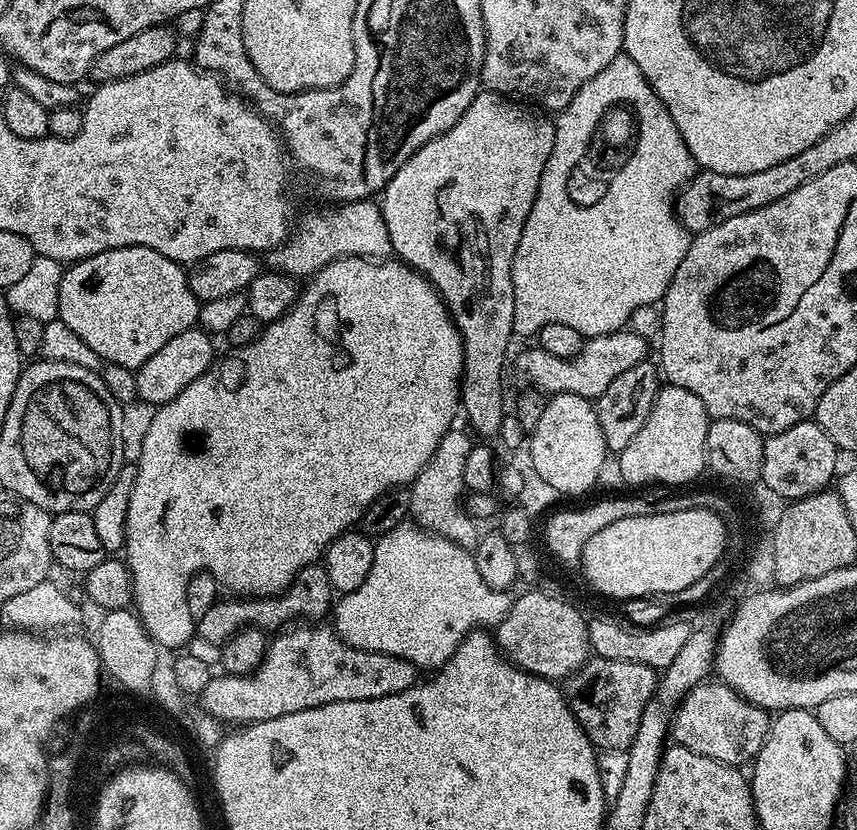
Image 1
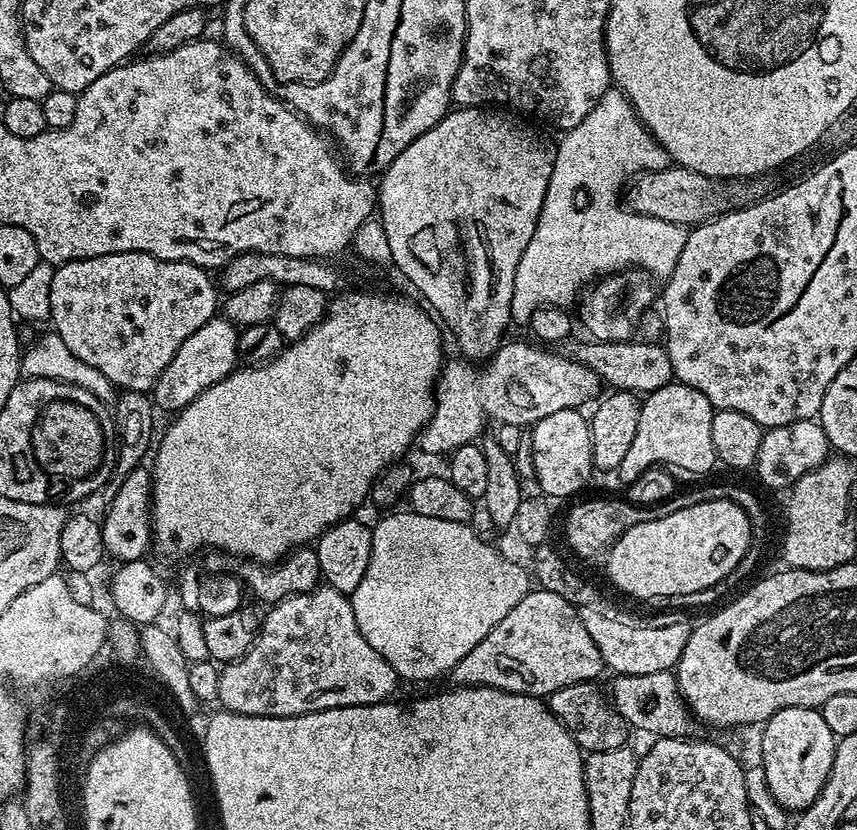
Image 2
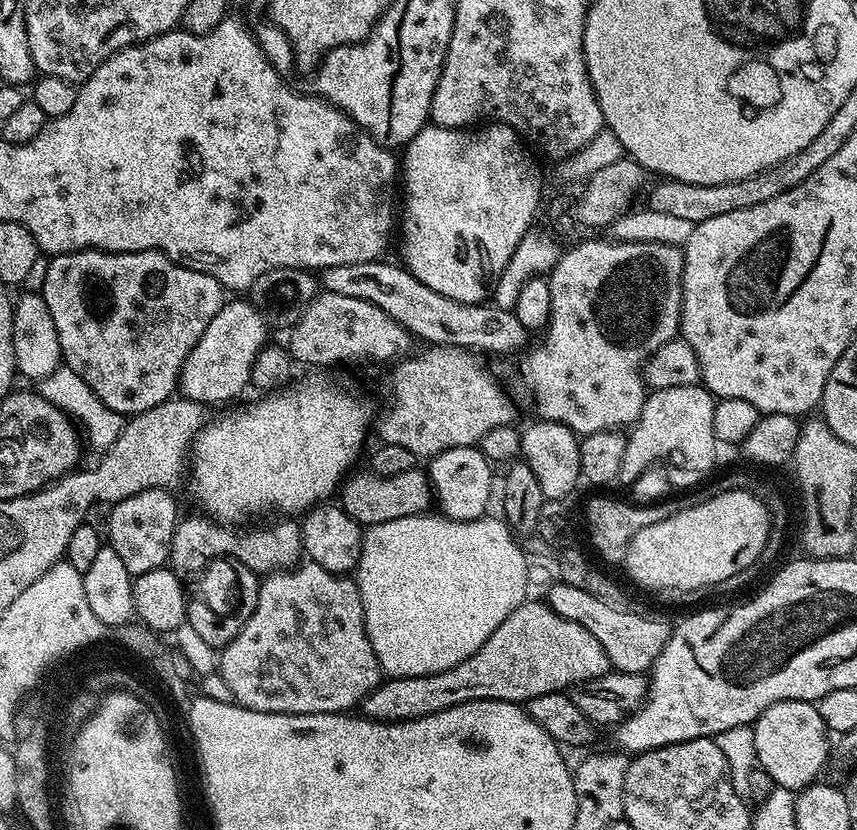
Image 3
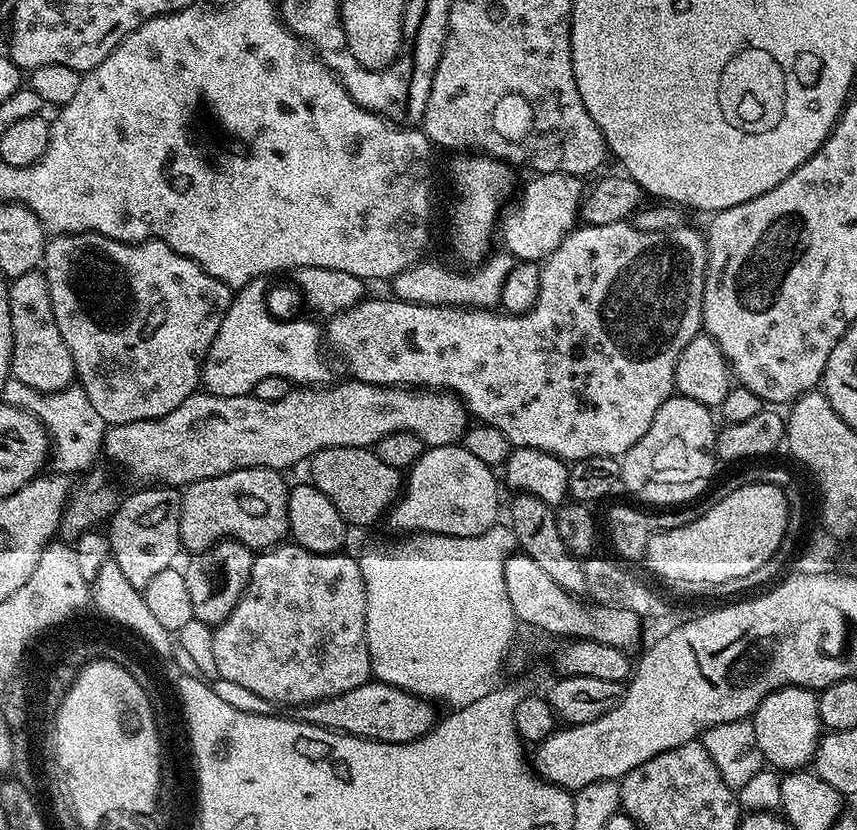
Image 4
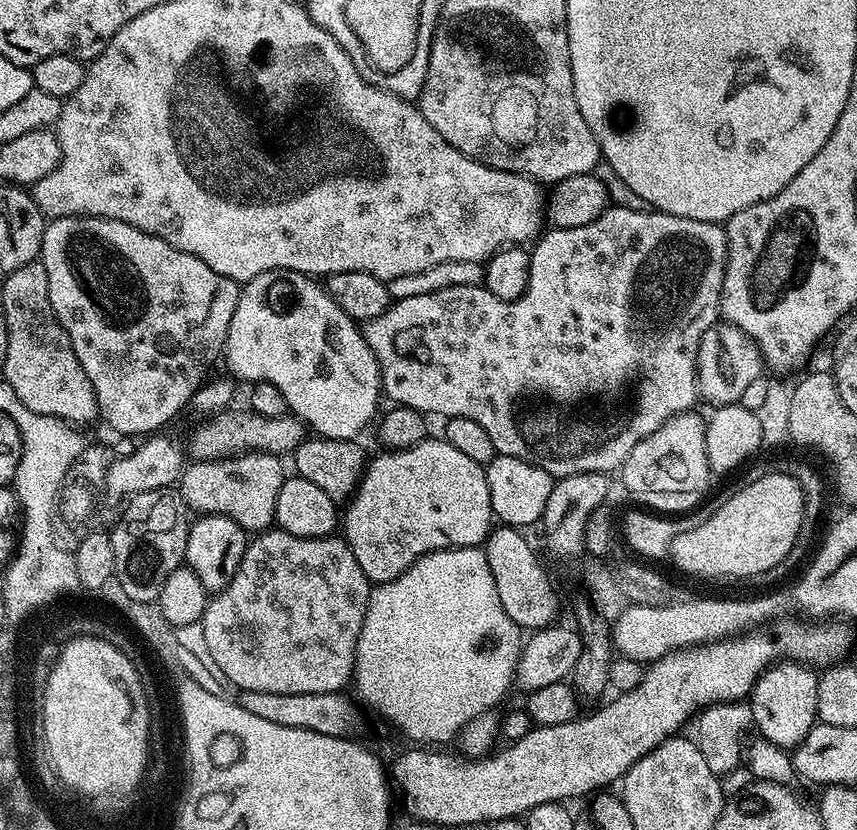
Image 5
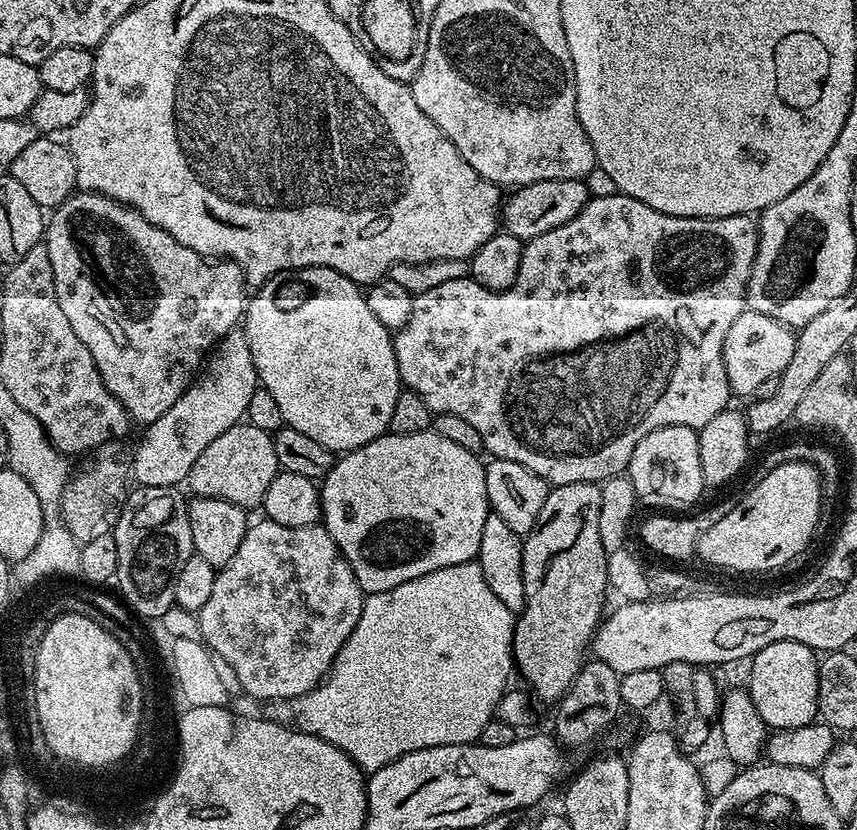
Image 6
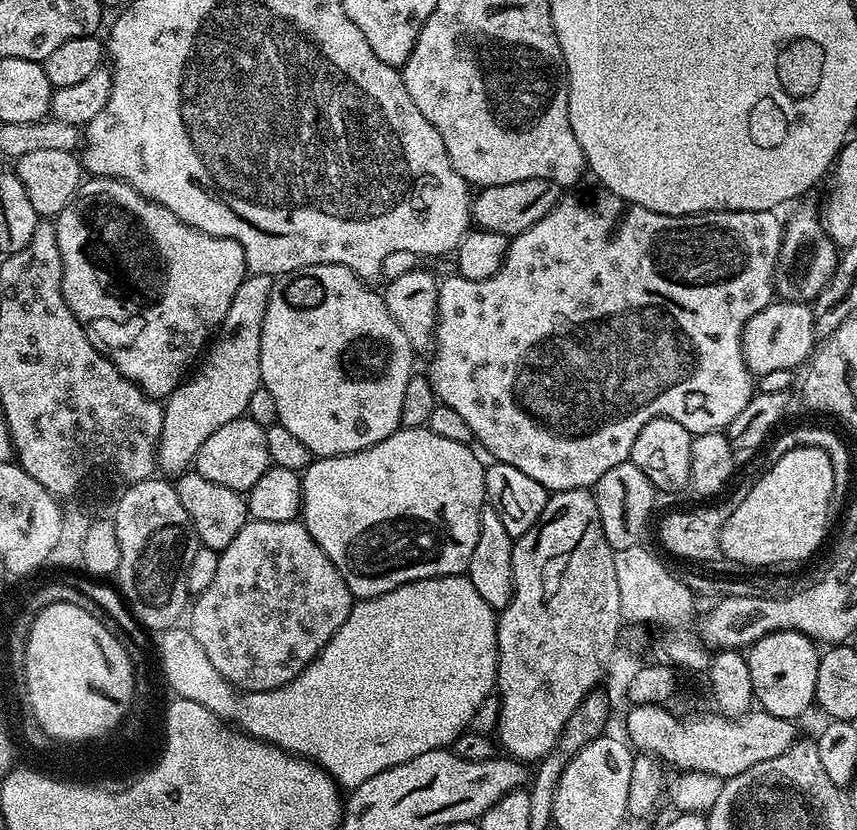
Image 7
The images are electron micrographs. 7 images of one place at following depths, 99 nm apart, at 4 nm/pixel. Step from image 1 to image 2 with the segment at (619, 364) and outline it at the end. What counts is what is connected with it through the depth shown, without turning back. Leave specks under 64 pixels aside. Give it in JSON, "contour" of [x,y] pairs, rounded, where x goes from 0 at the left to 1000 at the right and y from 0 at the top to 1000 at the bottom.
{"contour":[[[585,413],[583,420],[561,442],[565,443],[561,448],[555,445],[559,442],[554,437],[540,431],[531,431],[532,434],[525,435],[524,439],[522,435],[517,440],[513,455],[509,460],[509,488],[504,502],[488,527],[488,540],[491,540],[497,548],[517,551],[519,547],[526,547],[531,540],[538,540],[540,535],[552,534],[566,519],[564,516],[569,501],[579,506],[580,512],[599,511],[610,516],[627,511],[629,506],[637,504],[637,499],[651,499],[651,494],[662,492],[676,493],[681,489],[677,487],[684,486],[685,482],[694,483],[701,476],[700,453],[683,439],[670,436],[655,429],[652,423],[627,417],[624,413],[621,413],[622,416],[593,413]]]}

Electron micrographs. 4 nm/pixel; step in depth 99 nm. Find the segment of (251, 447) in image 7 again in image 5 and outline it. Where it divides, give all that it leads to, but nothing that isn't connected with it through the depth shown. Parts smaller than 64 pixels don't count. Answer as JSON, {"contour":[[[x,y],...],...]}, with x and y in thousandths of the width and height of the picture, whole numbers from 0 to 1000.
{"contour":[[[279,545],[261,554],[230,554],[210,570],[208,592],[216,607],[229,619],[266,622],[291,643],[319,635],[324,590],[334,577],[331,559],[321,545]]]}

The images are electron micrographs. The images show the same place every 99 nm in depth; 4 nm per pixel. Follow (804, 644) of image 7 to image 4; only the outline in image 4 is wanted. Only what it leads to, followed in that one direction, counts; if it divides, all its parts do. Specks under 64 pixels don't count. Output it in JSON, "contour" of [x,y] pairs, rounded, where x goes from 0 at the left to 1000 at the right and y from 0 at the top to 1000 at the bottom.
{"contour":[[[916,827],[903,831],[882,852],[875,869],[888,907],[902,927],[928,930],[949,919],[959,886],[957,846],[949,830]]]}

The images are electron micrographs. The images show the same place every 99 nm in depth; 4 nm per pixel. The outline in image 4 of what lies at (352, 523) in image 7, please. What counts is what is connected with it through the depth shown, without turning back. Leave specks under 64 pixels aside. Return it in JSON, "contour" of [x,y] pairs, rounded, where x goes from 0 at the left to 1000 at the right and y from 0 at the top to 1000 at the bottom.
{"contour":[[[536,534],[522,535],[520,537],[511,537],[510,540],[499,540],[488,552],[488,557],[483,557],[480,564],[474,569],[474,582],[469,589],[469,596],[450,618],[450,628],[460,640],[471,640],[471,643],[503,643],[506,646],[560,646],[567,639],[580,635],[581,627],[579,620],[583,617],[583,588],[579,584],[580,570],[572,561],[567,561],[567,557],[553,552],[553,547],[548,547],[548,542],[544,542]]]}

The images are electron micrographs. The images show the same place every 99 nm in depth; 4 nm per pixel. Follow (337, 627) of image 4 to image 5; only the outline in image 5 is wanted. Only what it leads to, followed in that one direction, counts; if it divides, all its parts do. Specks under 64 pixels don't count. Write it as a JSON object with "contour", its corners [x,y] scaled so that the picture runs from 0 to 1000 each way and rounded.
{"contour":[[[316,635],[302,643],[295,645],[289,653],[287,667],[282,667],[282,677],[278,682],[278,692],[268,696],[268,706],[251,714],[244,722],[238,736],[242,782],[254,800],[263,820],[275,828],[275,831],[310,831],[310,836],[385,836],[401,834],[412,823],[411,808],[415,801],[415,780],[418,764],[422,764],[422,749],[427,745],[432,700],[422,692],[422,682],[418,682],[418,672],[413,672],[413,663],[408,663],[400,645],[389,643],[376,648],[348,648],[348,643],[330,641],[324,635]]]}

